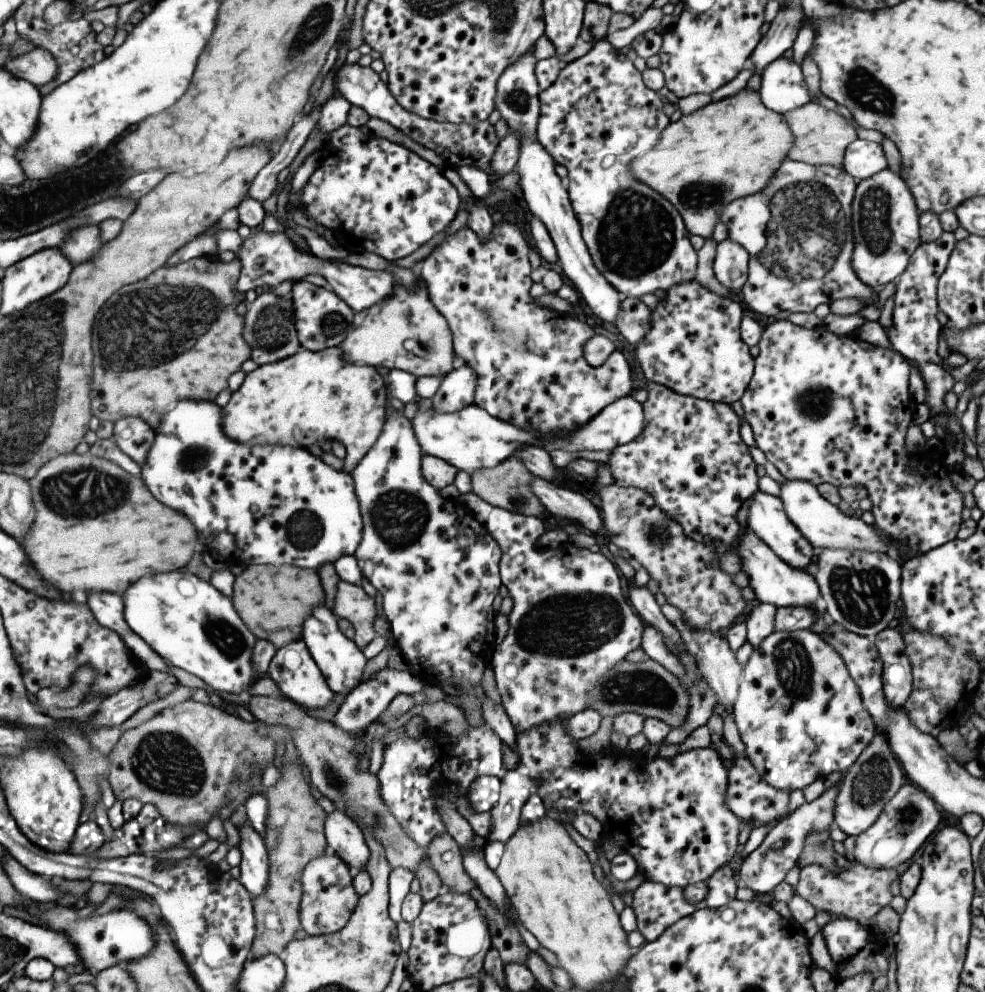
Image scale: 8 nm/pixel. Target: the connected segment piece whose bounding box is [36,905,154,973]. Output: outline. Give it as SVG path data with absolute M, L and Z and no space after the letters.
M54 906L36 918L48 922L51 929L64 933L71 938L71 944L77 946L79 955L83 958L83 966L90 971L96 971L120 965L129 960L136 960L144 956L153 946L151 926L135 912L114 910L95 918L78 918L76 907Z

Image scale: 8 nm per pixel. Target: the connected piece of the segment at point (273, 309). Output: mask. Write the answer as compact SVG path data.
M269 289L259 291L256 299L248 304L243 337L252 347L250 359L255 360L259 366L278 362L301 350L295 327L295 310L290 296L278 297Z

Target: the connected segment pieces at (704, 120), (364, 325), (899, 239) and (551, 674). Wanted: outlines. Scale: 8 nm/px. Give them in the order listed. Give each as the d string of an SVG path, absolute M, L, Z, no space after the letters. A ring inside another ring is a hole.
M746 86L728 98L714 101L702 110L682 115L677 122L671 122L663 130L658 144L644 156L635 157L629 167L637 181L646 183L675 206L690 236L698 235L706 240L712 238L712 231L724 207L739 198L760 192L794 145L795 138L785 116L766 108L760 93Z
M419 273L417 275L420 282L415 289L394 284L389 297L355 313L351 331L338 346L350 362L400 369L417 377L445 378L454 370L452 331L444 315L432 304L426 283ZM408 338L416 340L427 350L426 357L418 357L404 348L404 341Z
M884 170L861 180L852 201L854 252L851 263L856 276L869 287L880 290L906 270L912 253L921 243L918 209L904 179L893 170Z
M471 492L461 495L459 500L471 510L472 514L487 528L488 532L496 539L502 550L501 559L499 562L499 573L501 583L509 590L514 606L509 614L509 629L506 636L498 643L497 648L493 652L490 668L495 678L494 693L500 695L501 705L503 706L507 716L518 734L524 731L529 731L532 727L543 725L544 723L558 722L562 719L570 719L577 712L588 708L587 692L591 688L591 684L602 676L612 666L616 666L618 662L625 658L626 654L641 648L642 632L646 624L636 614L627 598L625 592L625 584L622 579L622 574L619 572L618 563L612 561L607 552L603 550L599 553L592 553L589 549L576 547L576 545L566 542L556 549L540 549L536 548L536 542L543 535L547 528L544 522L536 516L524 516L518 513L507 511L506 509L492 506L485 500L482 500L476 493Z

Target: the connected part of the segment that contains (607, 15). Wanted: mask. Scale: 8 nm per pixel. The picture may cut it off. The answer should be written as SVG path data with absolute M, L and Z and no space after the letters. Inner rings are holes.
M587 2L583 16L583 27L579 39L592 44L606 39L613 10L606 5L597 2Z

